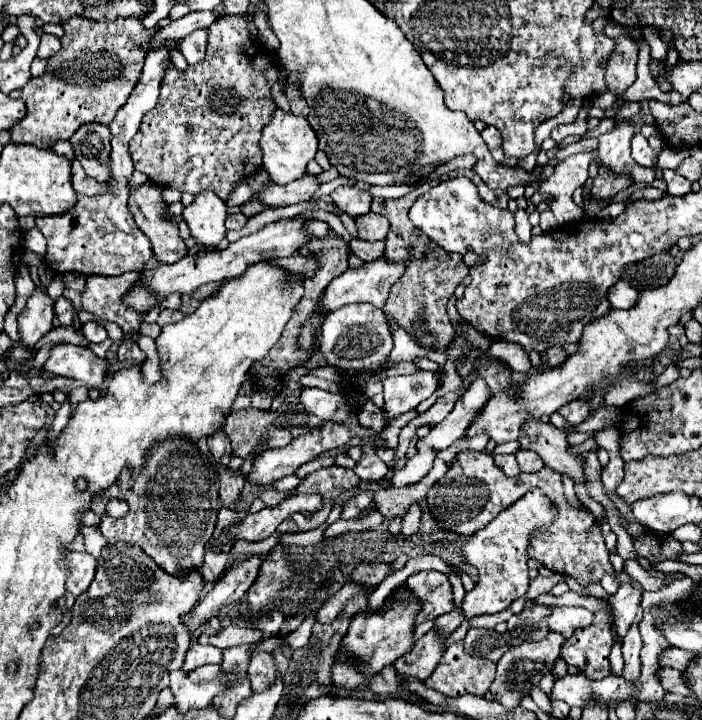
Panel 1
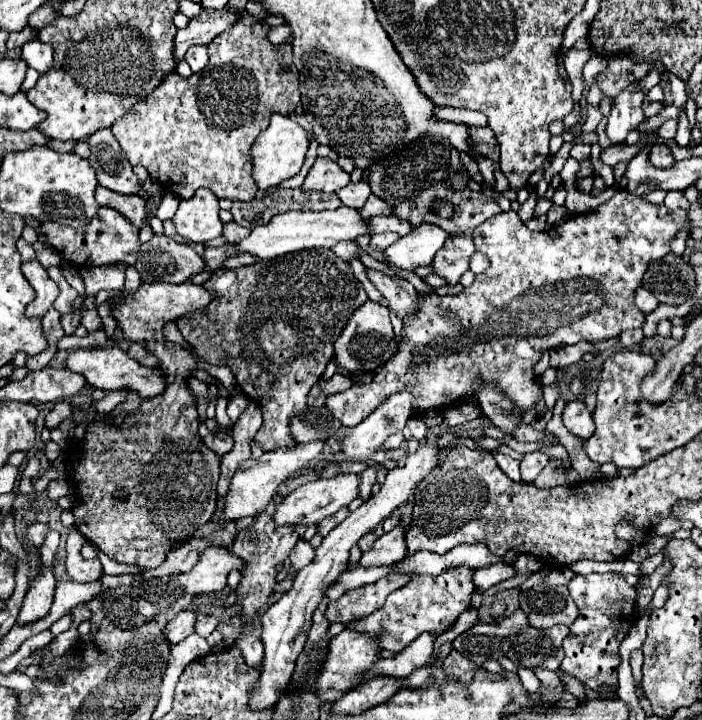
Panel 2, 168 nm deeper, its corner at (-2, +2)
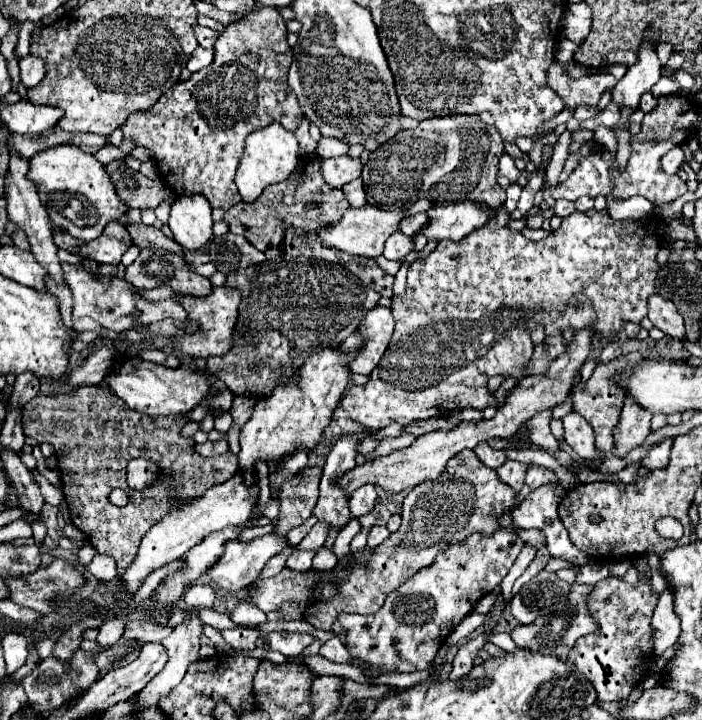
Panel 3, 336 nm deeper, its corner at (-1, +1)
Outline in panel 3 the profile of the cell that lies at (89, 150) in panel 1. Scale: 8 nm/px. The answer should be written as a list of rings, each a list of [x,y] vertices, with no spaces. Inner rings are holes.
[[[122,159],[108,163],[106,171],[116,187],[118,197],[130,209],[156,209],[166,199],[176,199],[176,195],[160,179],[152,181],[140,171],[132,171]]]

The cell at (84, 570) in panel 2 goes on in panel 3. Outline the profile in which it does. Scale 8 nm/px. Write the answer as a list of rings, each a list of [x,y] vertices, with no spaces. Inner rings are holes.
[[[96,555],[92,563],[86,567],[98,581],[112,581],[116,573],[116,561],[110,555]]]

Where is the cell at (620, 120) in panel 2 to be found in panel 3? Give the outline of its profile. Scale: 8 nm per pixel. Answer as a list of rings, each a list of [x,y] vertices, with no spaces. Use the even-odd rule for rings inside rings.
[[[642,41],[638,47],[638,61],[628,67],[626,75],[616,83],[612,91],[612,101],[628,107],[638,107],[638,101],[642,93],[650,91],[654,83],[662,77],[662,63],[656,57],[656,43],[654,41]]]

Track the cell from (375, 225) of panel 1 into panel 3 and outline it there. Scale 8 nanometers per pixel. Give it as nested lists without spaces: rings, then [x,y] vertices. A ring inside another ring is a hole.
[[[416,213],[416,215],[406,217],[406,219],[402,221],[400,233],[412,237],[412,235],[416,235],[422,227],[426,227],[426,223],[428,223],[428,213]]]

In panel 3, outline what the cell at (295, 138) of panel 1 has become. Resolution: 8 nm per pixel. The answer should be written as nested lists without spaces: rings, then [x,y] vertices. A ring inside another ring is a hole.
[[[278,123],[252,131],[244,141],[244,153],[242,153],[242,159],[240,159],[240,165],[236,171],[236,179],[234,179],[242,201],[244,203],[256,201],[268,185],[288,179],[288,175],[294,171],[296,163],[298,163],[298,141],[296,141],[294,133],[286,131]]]

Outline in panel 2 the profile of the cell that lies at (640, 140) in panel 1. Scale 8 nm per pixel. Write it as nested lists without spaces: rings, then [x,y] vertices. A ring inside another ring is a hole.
[[[659,144],[651,148],[649,160],[651,160],[655,166],[659,166],[659,168],[667,168],[667,166],[671,166],[671,164],[675,162],[673,156],[671,156],[671,152],[667,150],[667,146],[659,146]]]

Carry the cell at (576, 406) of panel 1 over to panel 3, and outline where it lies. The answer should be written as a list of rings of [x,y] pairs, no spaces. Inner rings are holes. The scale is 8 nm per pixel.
[[[570,411],[562,419],[562,423],[564,423],[564,431],[566,431],[564,439],[578,453],[578,457],[582,457],[582,459],[602,457],[602,453],[596,451],[596,447],[594,447],[594,431],[582,415],[578,415],[576,411]]]

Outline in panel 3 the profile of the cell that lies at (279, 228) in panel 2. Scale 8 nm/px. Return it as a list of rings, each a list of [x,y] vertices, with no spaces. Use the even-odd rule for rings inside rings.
[[[362,207],[362,209],[348,209],[344,213],[344,217],[340,219],[340,223],[336,225],[330,225],[326,229],[322,229],[318,233],[318,237],[324,241],[324,245],[328,247],[336,247],[336,249],[342,249],[350,255],[364,255],[364,257],[378,257],[382,255],[382,247],[384,247],[384,241],[398,231],[400,227],[400,221],[406,217],[404,211],[382,211],[382,209],[376,209],[376,207]]]

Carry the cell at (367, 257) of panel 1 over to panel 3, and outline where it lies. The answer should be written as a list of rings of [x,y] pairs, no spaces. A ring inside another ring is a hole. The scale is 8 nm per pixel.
[[[394,233],[388,237],[386,241],[386,247],[384,247],[384,257],[386,259],[394,259],[394,261],[400,261],[404,259],[408,253],[414,251],[414,241],[406,235],[400,235],[400,233]]]

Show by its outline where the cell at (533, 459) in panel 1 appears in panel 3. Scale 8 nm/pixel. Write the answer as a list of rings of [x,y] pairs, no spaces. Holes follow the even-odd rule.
[[[530,465],[528,473],[526,473],[526,485],[530,489],[542,487],[542,485],[548,485],[548,483],[554,483],[554,481],[556,481],[556,475],[550,469],[544,469],[544,467]]]

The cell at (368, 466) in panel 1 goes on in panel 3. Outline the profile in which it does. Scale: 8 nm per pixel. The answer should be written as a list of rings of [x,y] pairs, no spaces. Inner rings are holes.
[[[362,485],[354,495],[350,497],[350,509],[352,517],[362,517],[368,515],[376,505],[376,489],[372,485]]]

